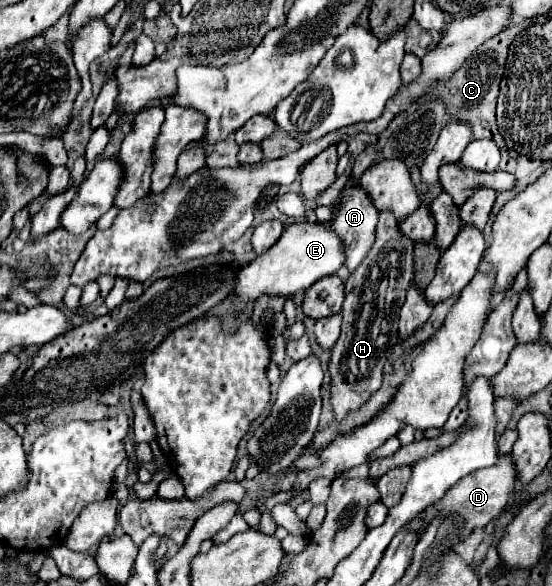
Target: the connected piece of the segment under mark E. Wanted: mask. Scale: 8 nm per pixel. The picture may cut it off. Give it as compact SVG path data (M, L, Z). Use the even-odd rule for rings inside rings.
M292 223L284 229L280 241L266 253L254 257L240 273L238 287L234 293L240 297L238 311L244 309L248 301L256 301L260 295L292 295L298 291L306 291L312 283L326 275L338 273L340 267L346 265L346 251L342 247L342 239L330 227L330 223Z

